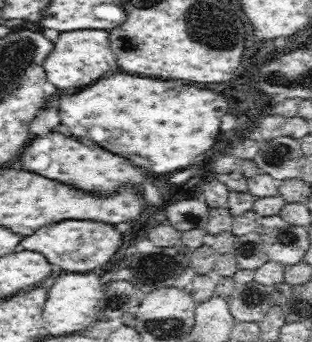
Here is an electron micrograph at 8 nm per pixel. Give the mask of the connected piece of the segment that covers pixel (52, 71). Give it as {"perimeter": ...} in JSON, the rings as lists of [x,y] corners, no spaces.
{"perimeter":[[[65,31],[54,43],[55,49],[45,59],[46,80],[59,89],[85,87],[109,71],[117,71],[115,53],[109,47],[107,31]]]}

